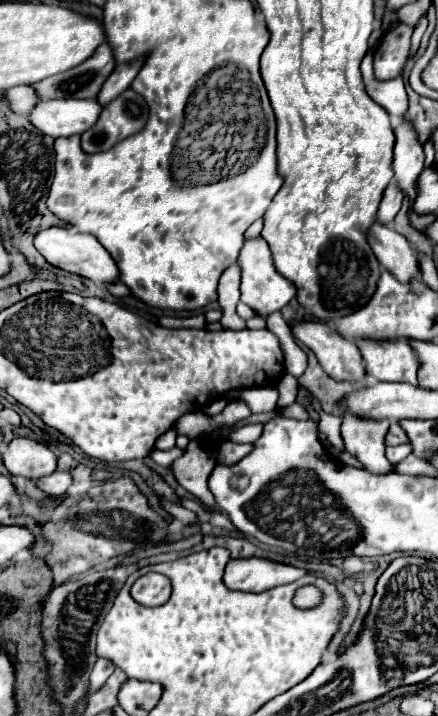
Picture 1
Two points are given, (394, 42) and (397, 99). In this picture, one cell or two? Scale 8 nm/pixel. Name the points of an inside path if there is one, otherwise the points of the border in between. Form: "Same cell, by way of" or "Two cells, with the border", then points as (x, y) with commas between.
Two cells, with the border (374, 50), (373, 70), (375, 78), (377, 80), (387, 81), (396, 79), (400, 75), (402, 75)

